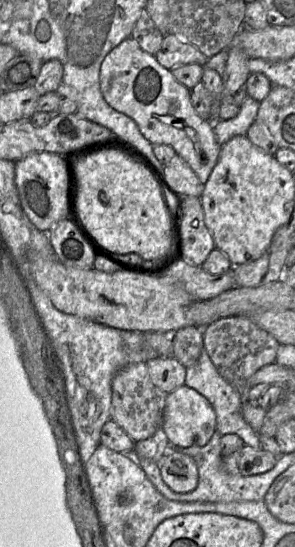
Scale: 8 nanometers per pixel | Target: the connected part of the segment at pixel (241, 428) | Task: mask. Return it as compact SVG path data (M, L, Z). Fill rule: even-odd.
M205 348L197 362L186 368L185 384L204 396L214 408L216 413L216 430L222 435L236 434L245 445L261 449L258 433L246 422L242 415L242 396L239 390L225 380L217 371Z

